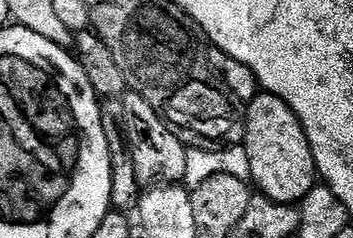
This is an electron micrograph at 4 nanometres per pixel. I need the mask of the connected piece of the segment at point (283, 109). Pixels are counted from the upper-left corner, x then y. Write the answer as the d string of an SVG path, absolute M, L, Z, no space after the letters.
M261 92L251 102L246 103L246 109L245 145L249 152L250 181L257 190L259 185L258 193L262 197L271 198L274 202L302 203L303 197L317 185L317 171L311 145L305 136L305 128L301 128L301 120L297 120L297 116L291 111L289 104L285 104L285 100L266 92Z

